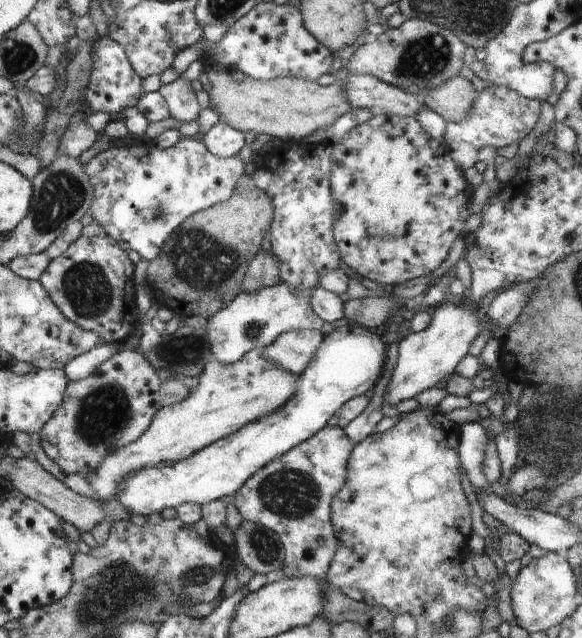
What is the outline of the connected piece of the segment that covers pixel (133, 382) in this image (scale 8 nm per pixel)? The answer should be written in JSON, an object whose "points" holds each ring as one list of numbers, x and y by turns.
{"points":[[137,349,115,352,85,379,68,383,63,403,38,433,45,455,55,461,67,475,77,473,81,477,87,476,113,451,128,446,147,431,153,416,163,406,160,402,160,382,154,367]]}

